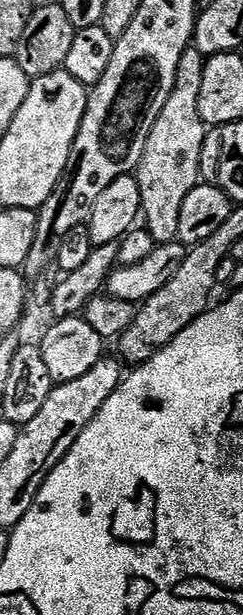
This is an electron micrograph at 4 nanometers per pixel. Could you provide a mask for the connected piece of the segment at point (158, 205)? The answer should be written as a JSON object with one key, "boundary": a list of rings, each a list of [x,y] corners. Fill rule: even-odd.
{"boundary":[[[188,47],[185,55],[181,55],[181,63],[177,63],[177,79],[173,79],[173,91],[169,91],[169,99],[165,99],[165,107],[161,107],[161,115],[157,115],[157,123],[153,123],[153,131],[149,131],[145,151],[133,174],[141,187],[142,224],[157,243],[178,238],[181,206],[189,191],[201,183],[201,151],[209,132],[199,110],[203,80],[204,55],[194,47]]]}

